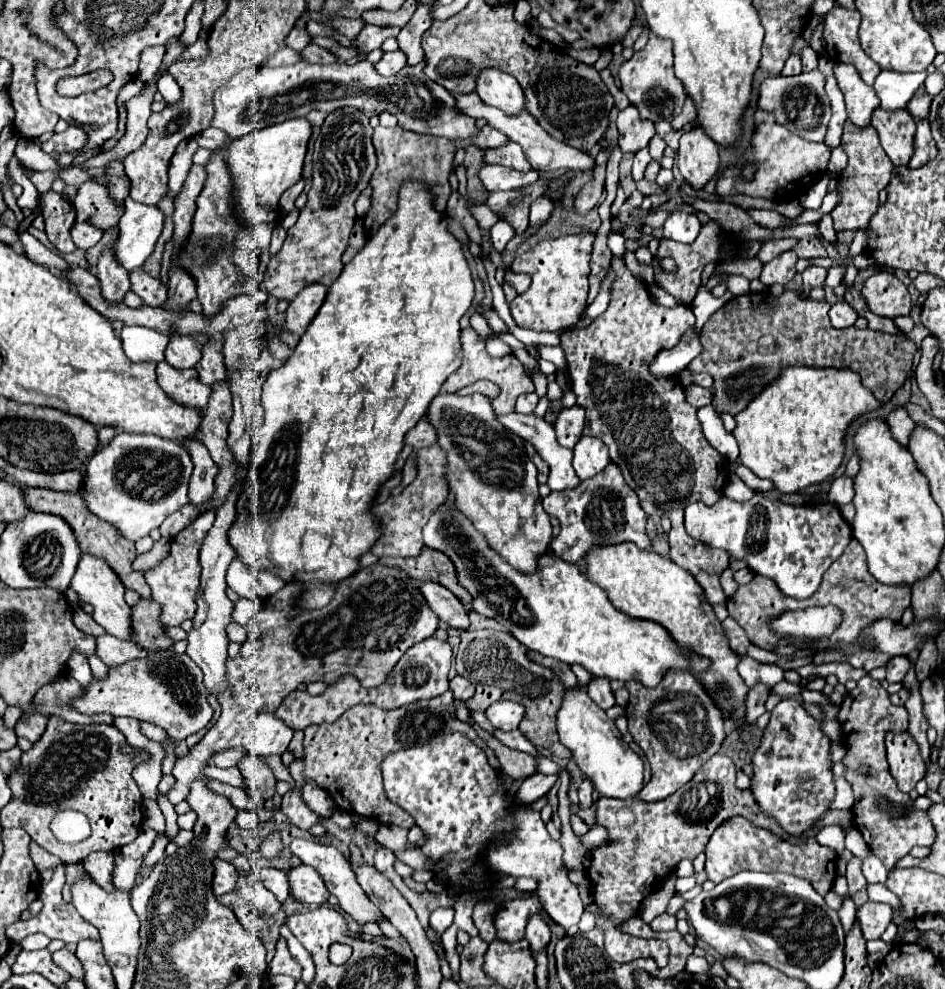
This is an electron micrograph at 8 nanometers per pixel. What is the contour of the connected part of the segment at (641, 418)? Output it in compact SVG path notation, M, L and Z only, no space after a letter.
M612 256L612 270L614 280L610 286L610 304L608 310L592 320L584 328L570 328L562 332L562 350L568 364L568 376L570 376L570 388L578 396L578 406L586 408L586 428L584 434L598 436L608 448L610 458L614 464L620 466L624 480L634 488L634 492L640 498L640 506L650 516L666 516L672 522L670 528L670 560L676 562L680 568L688 570L694 580L702 586L704 596L710 606L726 604L728 598L724 590L720 588L720 574L728 568L728 554L726 552L708 552L704 544L698 544L692 540L682 524L684 508L694 502L702 500L706 504L714 504L718 496L722 496L724 488L724 464L726 464L726 478L728 478L728 462L720 456L718 450L710 446L710 442L702 434L702 426L696 418L696 408L692 408L684 400L684 390L676 390L678 382L674 378L670 380L656 380L646 372L646 360L650 356L656 356L656 352L664 348L674 348L686 328L694 326L694 314L686 306L674 306L666 308L660 306L650 298L648 288L632 276L632 272L626 268L624 260L620 256Z

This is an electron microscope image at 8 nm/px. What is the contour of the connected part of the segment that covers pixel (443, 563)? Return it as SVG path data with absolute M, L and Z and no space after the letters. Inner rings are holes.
M426 546L420 552L420 556L416 556L416 558L380 558L378 564L400 568L408 576L418 578L418 580L438 582L438 584L446 586L468 608L474 602L474 598L470 596L470 592L458 582L454 562L444 552L440 552L440 550L434 550L434 548Z

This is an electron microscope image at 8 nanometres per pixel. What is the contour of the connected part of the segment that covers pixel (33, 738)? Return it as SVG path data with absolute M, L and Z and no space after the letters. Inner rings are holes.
M24 714L16 722L14 730L18 732L18 736L24 736L24 738L28 738L34 744L46 732L46 724L48 724L48 718L46 716L40 716L40 714Z

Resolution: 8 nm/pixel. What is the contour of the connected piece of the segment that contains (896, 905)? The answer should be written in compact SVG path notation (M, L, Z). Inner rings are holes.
M868 884L866 890L868 890L868 898L870 898L870 900L890 904L892 910L898 910L898 912L900 912L900 898L894 896L884 884Z

